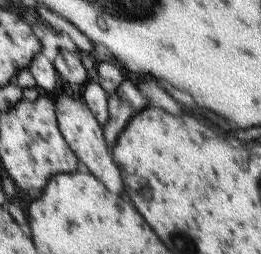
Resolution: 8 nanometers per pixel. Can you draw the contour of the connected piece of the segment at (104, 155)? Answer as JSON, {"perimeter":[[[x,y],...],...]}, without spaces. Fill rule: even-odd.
{"perimeter":[[[67,93],[60,95],[56,99],[56,102],[60,128],[66,140],[78,155],[78,160],[80,160],[78,171],[89,173],[90,170],[92,170],[92,174],[96,174],[96,176],[110,188],[110,192],[120,194],[120,192],[124,190],[122,174],[120,174],[118,166],[114,164],[113,154],[110,151],[110,145],[105,133],[105,127],[98,120],[98,117],[94,114],[90,105],[86,100],[72,98],[72,96],[68,96]]]}

